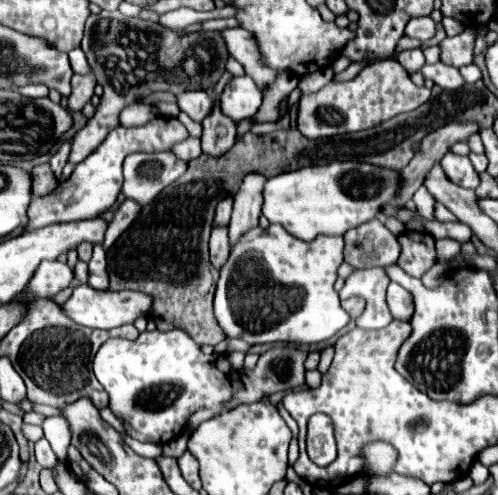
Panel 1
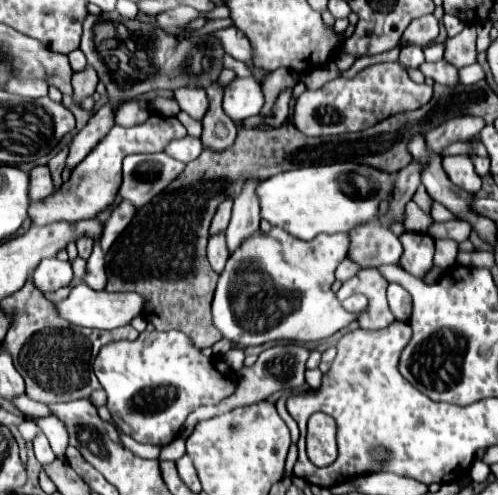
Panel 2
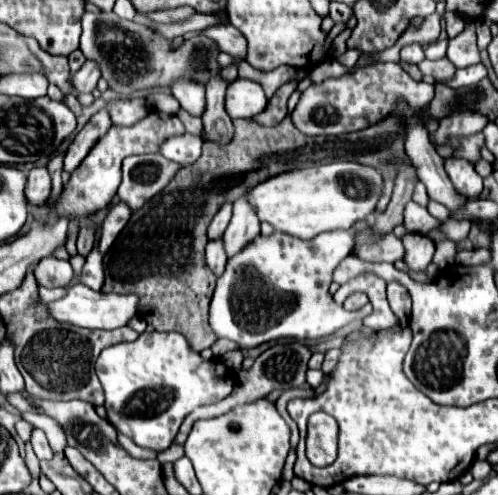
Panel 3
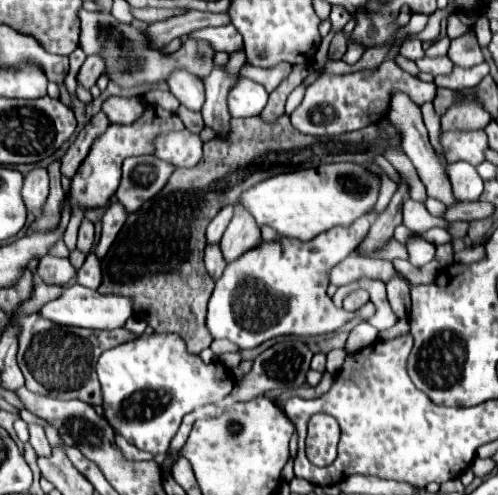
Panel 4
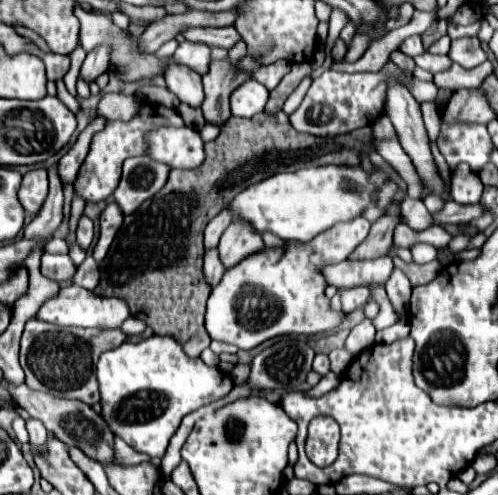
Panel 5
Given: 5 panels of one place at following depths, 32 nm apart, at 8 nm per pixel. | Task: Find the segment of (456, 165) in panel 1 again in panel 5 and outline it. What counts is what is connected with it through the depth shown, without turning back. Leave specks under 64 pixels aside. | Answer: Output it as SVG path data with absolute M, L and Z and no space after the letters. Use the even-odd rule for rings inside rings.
M458 164L454 170L450 170L450 192L452 200L460 204L476 204L482 196L482 180L468 168L468 164Z

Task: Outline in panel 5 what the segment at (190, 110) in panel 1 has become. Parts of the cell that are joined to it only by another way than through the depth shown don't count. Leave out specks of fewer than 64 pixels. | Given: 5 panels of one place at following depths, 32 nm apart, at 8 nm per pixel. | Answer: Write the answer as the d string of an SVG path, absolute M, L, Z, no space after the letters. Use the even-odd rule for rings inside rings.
M170 64L164 78L168 90L176 94L180 102L192 108L200 108L200 104L204 102L204 90L202 90L202 78L196 72L192 72L186 66Z

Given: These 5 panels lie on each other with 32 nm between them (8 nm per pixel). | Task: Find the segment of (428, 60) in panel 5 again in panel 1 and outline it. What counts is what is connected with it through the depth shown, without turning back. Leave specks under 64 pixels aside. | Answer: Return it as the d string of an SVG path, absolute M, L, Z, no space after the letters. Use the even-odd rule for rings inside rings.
M436 62L436 64L426 64L422 68L422 74L424 78L430 78L436 86L440 88L446 88L446 90L458 90L462 88L466 82L464 78L460 76L460 72L452 66L446 66L442 62Z

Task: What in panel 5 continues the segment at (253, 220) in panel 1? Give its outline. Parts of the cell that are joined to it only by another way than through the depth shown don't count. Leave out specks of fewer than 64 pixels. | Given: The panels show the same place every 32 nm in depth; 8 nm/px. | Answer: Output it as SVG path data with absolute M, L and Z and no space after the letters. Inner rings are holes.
M232 220L232 224L224 230L218 244L220 258L226 268L238 264L244 256L258 252L262 248L264 248L262 236L256 236L256 232L252 232L252 228L244 224L244 220Z

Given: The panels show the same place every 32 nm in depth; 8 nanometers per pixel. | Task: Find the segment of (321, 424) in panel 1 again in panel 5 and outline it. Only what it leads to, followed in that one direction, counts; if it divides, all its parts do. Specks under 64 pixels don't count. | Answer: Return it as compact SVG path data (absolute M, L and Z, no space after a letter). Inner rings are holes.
M330 416L312 418L306 438L306 454L310 462L318 467L332 464L338 457L338 440L340 428L336 420L332 420Z

